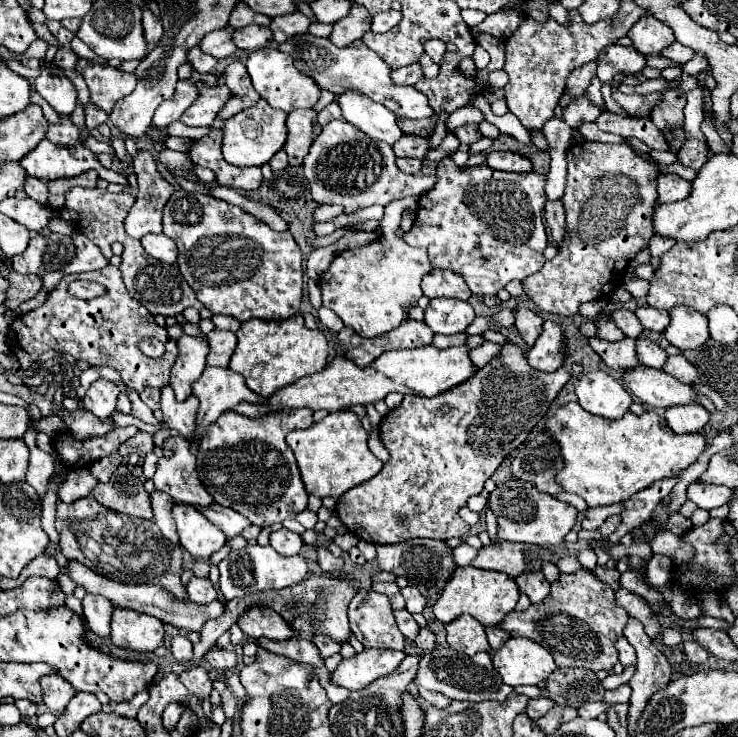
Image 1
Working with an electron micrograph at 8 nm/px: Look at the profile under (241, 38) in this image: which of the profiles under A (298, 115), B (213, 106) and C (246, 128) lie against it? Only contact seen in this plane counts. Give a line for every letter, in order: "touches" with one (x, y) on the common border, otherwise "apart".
A: apart
B: apart
C: apart

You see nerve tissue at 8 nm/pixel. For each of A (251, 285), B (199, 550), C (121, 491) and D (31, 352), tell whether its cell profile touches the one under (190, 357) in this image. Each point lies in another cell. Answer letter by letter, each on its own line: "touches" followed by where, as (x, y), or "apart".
A: apart
B: apart
C: apart
D: touches (174, 361)

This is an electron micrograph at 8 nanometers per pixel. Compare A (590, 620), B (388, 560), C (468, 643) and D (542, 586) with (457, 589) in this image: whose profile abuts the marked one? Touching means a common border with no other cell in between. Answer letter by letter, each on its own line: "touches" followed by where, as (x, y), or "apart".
A: touches (504, 617)
B: touches (450, 579)
C: touches (470, 616)
D: touches (517, 585)

